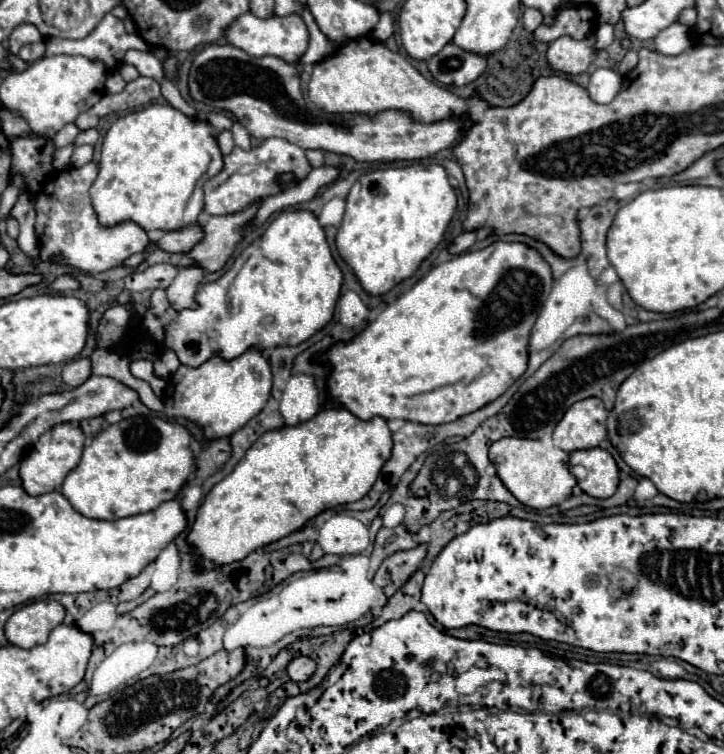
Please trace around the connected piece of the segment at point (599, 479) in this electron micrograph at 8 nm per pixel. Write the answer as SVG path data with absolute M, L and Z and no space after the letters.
M601 447L573 451L569 457L569 467L579 487L587 495L595 499L607 499L617 491L619 469L609 451Z

